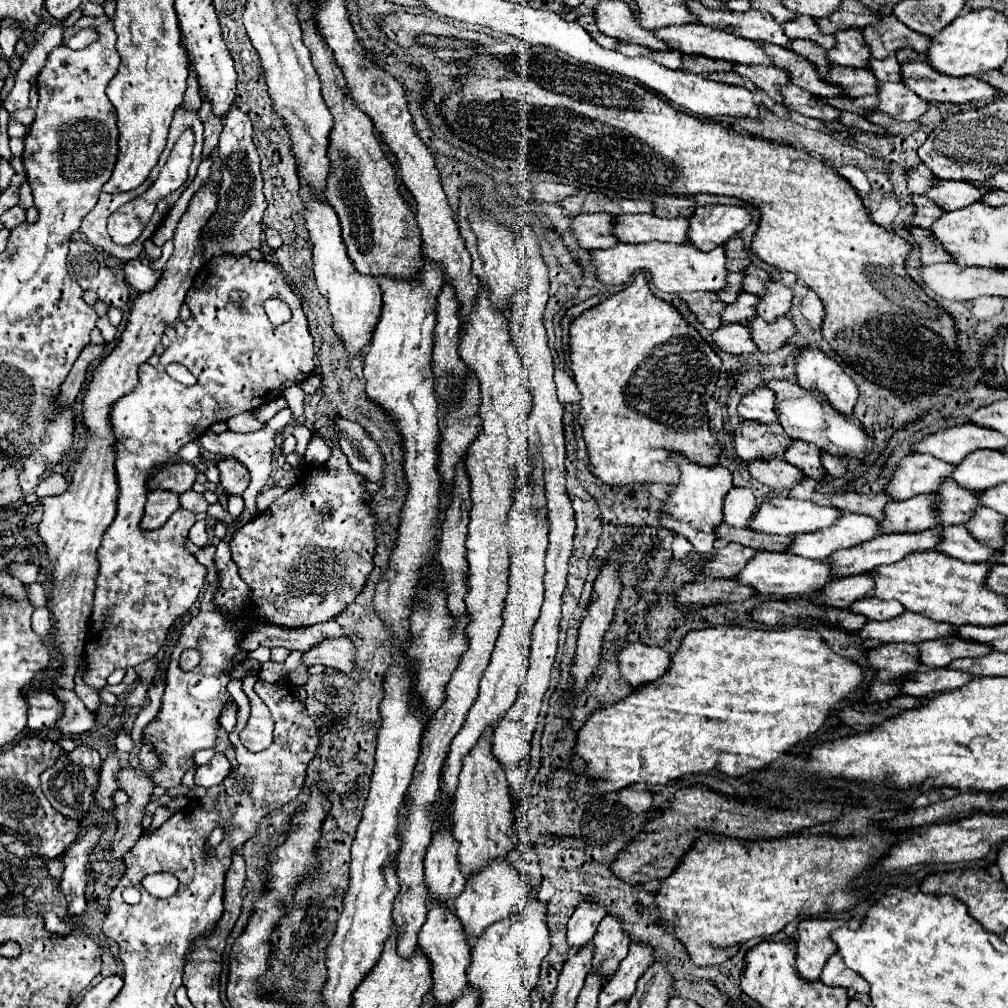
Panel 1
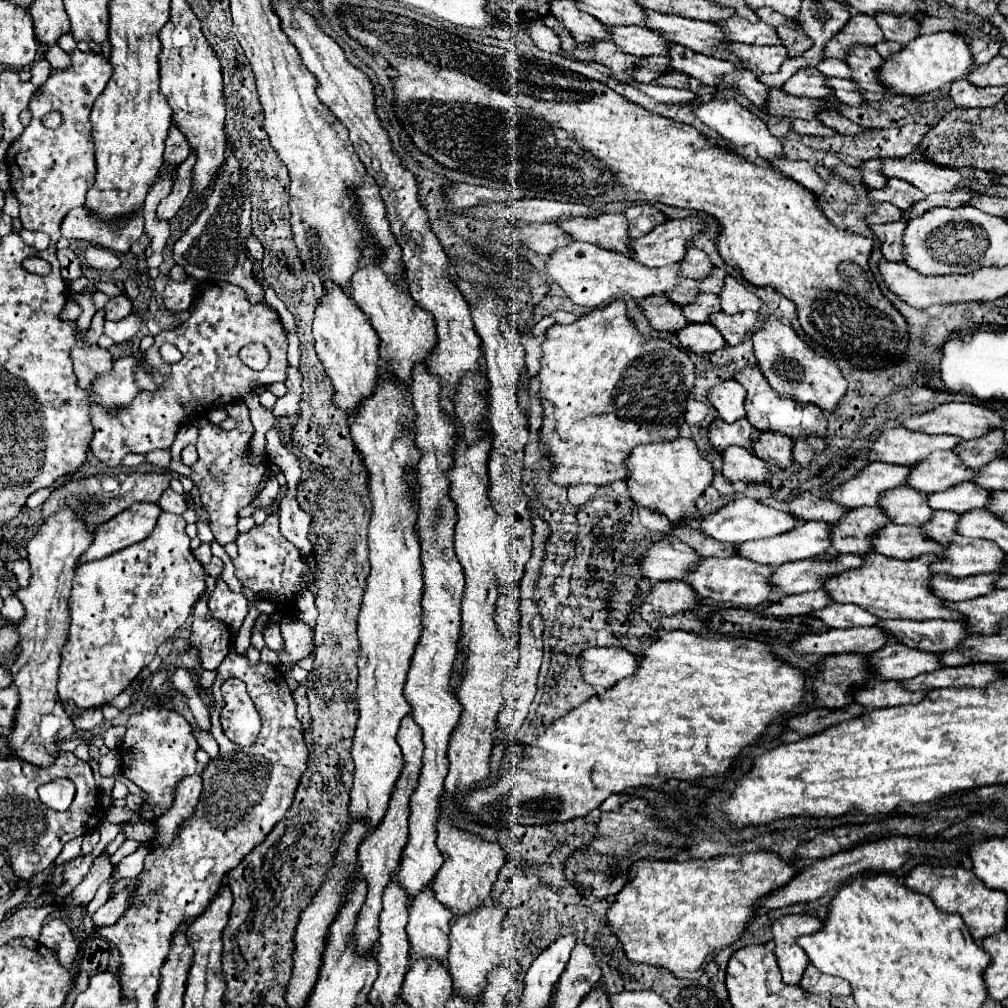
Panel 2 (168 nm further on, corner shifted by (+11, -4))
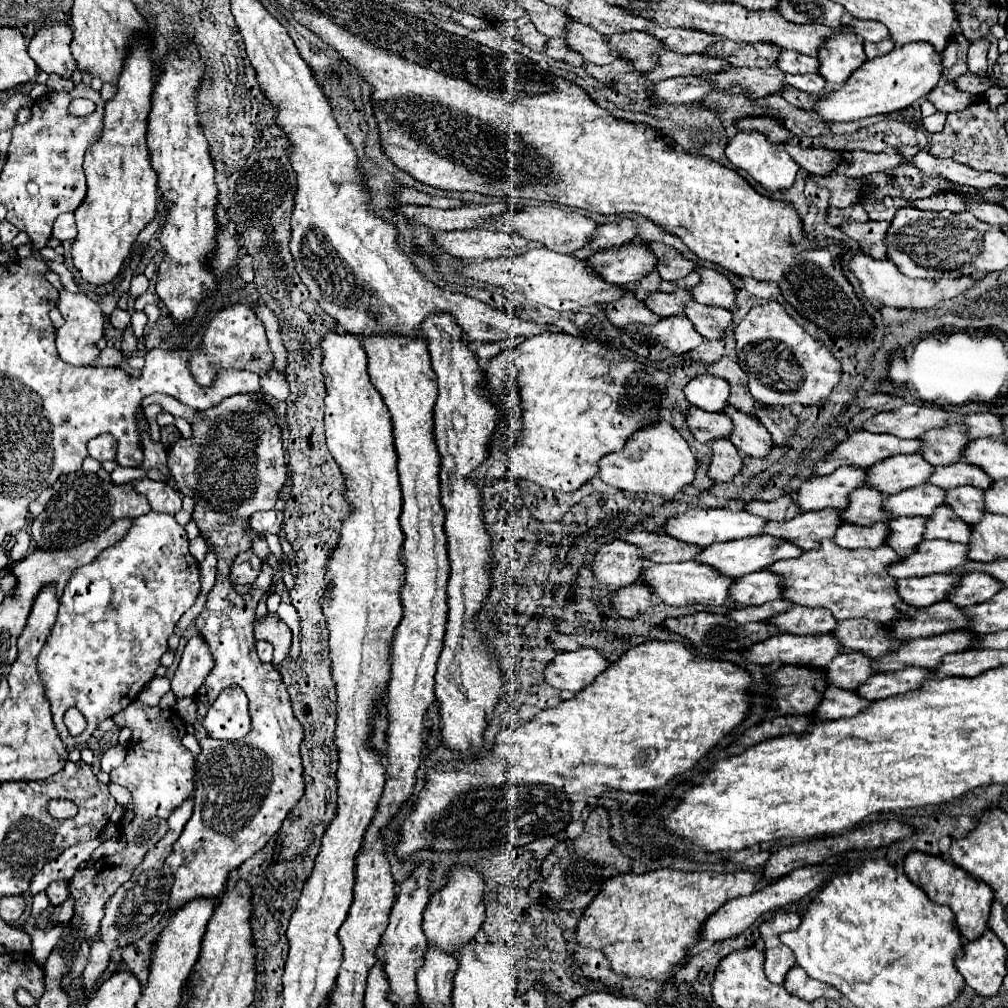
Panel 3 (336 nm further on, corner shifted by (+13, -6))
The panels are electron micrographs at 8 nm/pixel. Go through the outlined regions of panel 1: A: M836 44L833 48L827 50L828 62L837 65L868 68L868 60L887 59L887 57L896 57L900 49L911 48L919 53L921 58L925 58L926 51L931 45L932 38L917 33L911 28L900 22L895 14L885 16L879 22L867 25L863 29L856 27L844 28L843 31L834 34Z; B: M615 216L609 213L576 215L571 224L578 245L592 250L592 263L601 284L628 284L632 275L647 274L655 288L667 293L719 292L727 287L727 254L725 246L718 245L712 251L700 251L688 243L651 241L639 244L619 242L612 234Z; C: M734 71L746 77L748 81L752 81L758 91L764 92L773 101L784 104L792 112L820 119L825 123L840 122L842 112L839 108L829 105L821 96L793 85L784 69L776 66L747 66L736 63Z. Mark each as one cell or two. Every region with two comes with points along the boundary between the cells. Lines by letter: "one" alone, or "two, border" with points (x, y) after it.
A: two, border (862, 29), (862, 36), (870, 49), (872, 57)
B: two, border (619, 242), (607, 248), (592, 250)
C: two, border (791, 82), (785, 84), (780, 89), (783, 103)

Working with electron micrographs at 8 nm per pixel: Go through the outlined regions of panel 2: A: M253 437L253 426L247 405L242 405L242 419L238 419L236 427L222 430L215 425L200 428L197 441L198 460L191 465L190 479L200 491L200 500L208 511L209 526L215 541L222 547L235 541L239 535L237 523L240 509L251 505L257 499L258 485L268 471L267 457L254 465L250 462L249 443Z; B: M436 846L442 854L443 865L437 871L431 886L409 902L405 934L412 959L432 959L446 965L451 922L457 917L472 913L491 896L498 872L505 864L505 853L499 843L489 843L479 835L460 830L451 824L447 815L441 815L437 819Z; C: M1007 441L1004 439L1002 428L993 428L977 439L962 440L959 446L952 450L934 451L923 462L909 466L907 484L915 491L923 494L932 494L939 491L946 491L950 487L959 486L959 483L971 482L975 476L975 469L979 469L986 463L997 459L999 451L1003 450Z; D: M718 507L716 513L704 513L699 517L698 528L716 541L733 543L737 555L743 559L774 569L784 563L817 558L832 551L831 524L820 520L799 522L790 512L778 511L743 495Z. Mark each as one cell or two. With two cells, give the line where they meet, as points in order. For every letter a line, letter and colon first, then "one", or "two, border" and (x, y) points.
A: one
B: two, border (431, 886), (433, 896), (448, 909), (454, 918)
C: two, border (950, 450), (964, 464), (974, 470)
D: two, border (798, 521), (789, 530), (780, 534), (739, 542), (734, 545)

